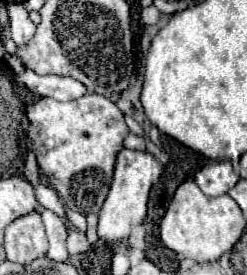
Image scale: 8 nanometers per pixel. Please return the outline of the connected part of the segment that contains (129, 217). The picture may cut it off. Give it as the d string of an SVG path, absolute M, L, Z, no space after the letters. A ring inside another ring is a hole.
M122 149L116 161L114 179L110 185L110 193L98 213L98 237L106 243L118 243L122 239L130 237L130 231L144 223L146 217L146 203L150 189L158 181L164 171L164 167L150 155L142 151Z

